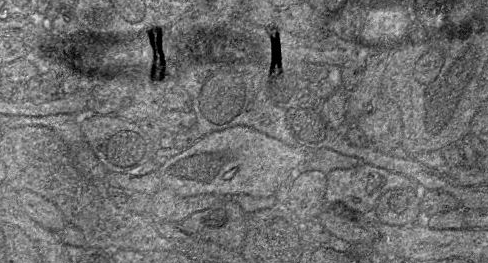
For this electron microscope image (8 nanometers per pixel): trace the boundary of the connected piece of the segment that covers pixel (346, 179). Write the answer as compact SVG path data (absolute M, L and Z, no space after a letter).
M365 162L348 169L334 169L326 175L326 178L325 204L342 204L362 215L372 215L379 198L388 190L405 189L414 183L403 174L390 172Z

